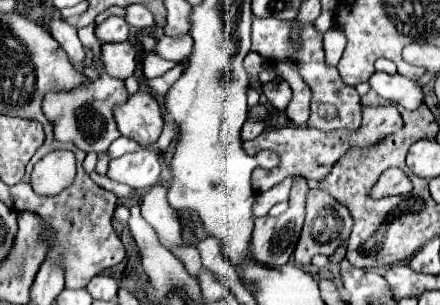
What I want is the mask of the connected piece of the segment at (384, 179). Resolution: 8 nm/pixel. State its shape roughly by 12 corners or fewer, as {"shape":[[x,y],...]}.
{"shape":[[387,169],[371,189],[373,199],[411,193],[401,169]]}

